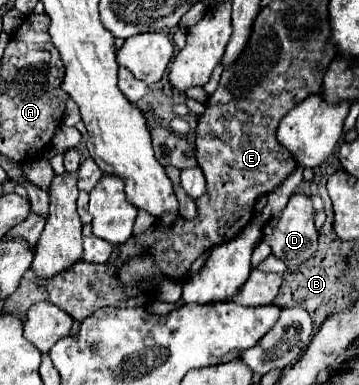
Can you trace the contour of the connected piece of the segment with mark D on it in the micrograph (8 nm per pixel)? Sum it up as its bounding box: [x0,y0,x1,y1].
[263,194,317,268]

